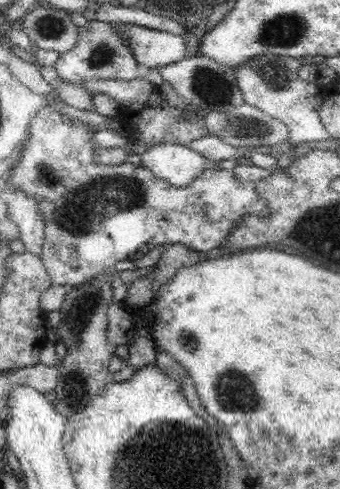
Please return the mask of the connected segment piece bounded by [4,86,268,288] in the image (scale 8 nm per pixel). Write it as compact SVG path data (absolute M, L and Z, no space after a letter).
M52 86L52 92L44 96L47 104L40 106L31 120L31 124L28 128L28 140L22 142L22 148L19 152L19 156L16 159L16 163L10 168L8 174L8 180L4 179L4 186L12 187L14 191L24 192L24 195L30 196L30 198L36 201L36 207L42 215L42 221L44 221L44 244L42 249L41 259L43 260L43 265L48 271L48 275L51 278L51 284L54 286L65 286L66 288L73 288L82 284L82 282L88 282L92 278L96 278L102 275L107 270L115 267L117 262L122 262L123 260L137 261L139 258L146 256L150 250L156 248L158 244L183 244L188 248L190 252L200 251L205 255L205 253L216 246L220 246L220 243L224 241L224 238L230 234L230 230L238 224L238 218L244 216L244 214L257 214L258 216L266 216L268 214L268 209L266 209L266 201L258 197L256 193L256 187L254 183L250 181L238 181L234 177L232 171L226 171L224 169L218 169L217 171L204 171L198 178L195 178L188 186L174 187L168 184L164 179L158 178L153 172L146 167L138 167L132 164L124 165L108 165L100 164L95 160L95 154L97 153L98 146L95 146L94 138L98 132L90 125L84 123L84 120L79 120L79 118L70 118L64 113L55 109L56 105L61 100L59 92L55 90Z

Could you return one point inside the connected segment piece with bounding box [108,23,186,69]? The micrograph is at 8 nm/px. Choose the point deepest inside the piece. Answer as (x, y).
(152, 48)

